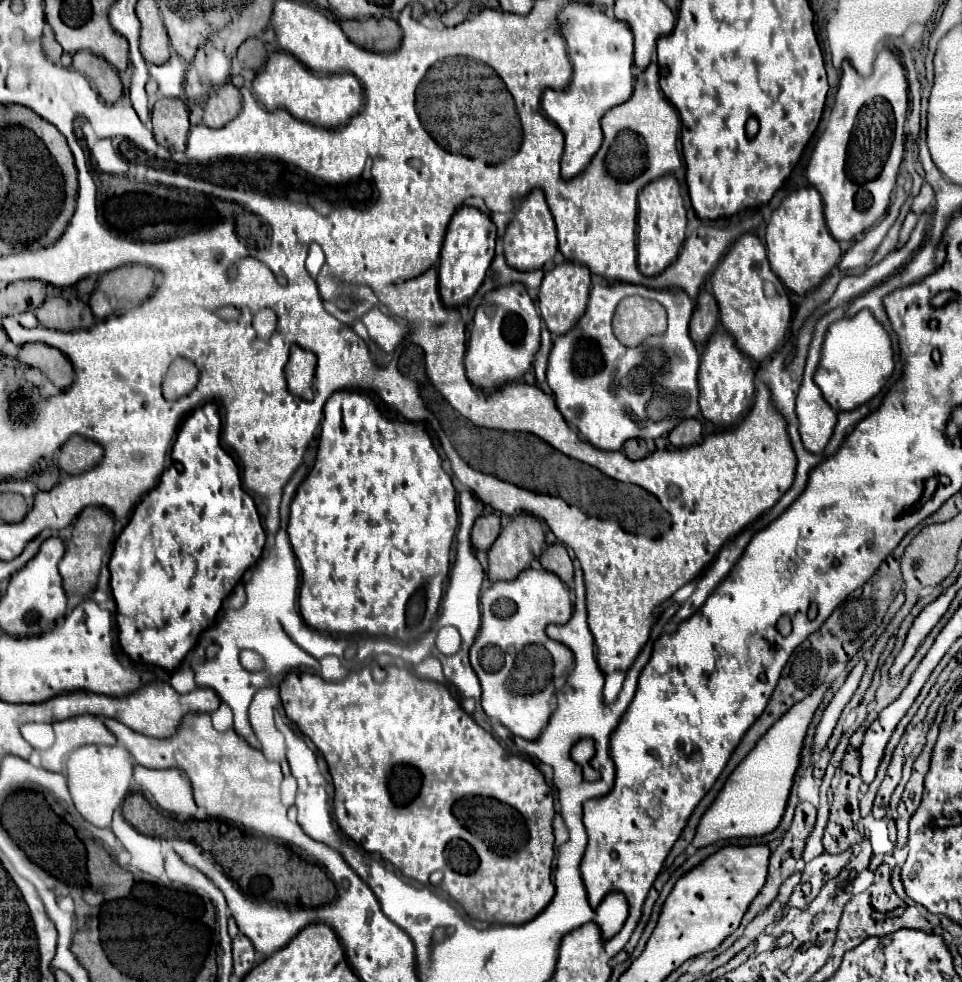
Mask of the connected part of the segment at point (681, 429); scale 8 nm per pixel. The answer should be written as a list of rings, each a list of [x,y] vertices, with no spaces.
[[[686,418],[684,422],[680,422],[680,426],[676,426],[676,430],[670,432],[668,440],[672,446],[692,446],[698,444],[702,438],[702,424],[696,418]]]

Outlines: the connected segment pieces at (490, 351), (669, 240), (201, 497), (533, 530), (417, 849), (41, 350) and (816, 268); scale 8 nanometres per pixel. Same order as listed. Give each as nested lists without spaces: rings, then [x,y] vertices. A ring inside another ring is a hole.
[[[520,282],[490,290],[474,314],[474,326],[464,358],[466,376],[472,384],[484,390],[500,388],[506,382],[520,380],[532,366],[534,354],[540,346],[540,314],[526,286]]]
[[[674,174],[652,180],[638,196],[638,268],[644,276],[654,276],[670,266],[686,238],[686,206]]]
[[[208,402],[208,406],[200,406],[198,410],[194,410],[188,416],[188,420],[180,428],[178,438],[174,442],[174,448],[172,448],[172,454],[170,454],[170,458],[172,458],[170,468],[164,470],[164,474],[160,478],[160,484],[154,490],[150,490],[142,498],[142,502],[136,506],[136,510],[132,512],[130,522],[126,524],[126,528],[122,530],[122,534],[118,536],[118,540],[114,544],[114,552],[112,552],[112,558],[110,558],[110,564],[108,564],[110,566],[110,576],[112,576],[110,578],[112,596],[114,596],[116,606],[118,606],[116,620],[118,620],[118,628],[120,628],[120,644],[122,644],[124,652],[130,658],[134,658],[134,660],[144,660],[144,662],[150,662],[150,664],[158,664],[158,666],[162,666],[166,670],[174,670],[176,666],[180,666],[184,656],[198,642],[198,636],[214,622],[214,618],[216,618],[216,614],[218,614],[218,610],[222,606],[222,600],[232,592],[232,588],[242,578],[242,574],[260,558],[264,542],[266,542],[266,534],[264,534],[264,528],[262,528],[262,522],[260,522],[260,514],[258,514],[256,502],[242,488],[238,464],[234,462],[234,458],[220,444],[220,426],[222,426],[222,420],[220,420],[218,406],[214,402]]]
[[[524,512],[514,514],[510,518],[510,522],[502,528],[502,532],[496,538],[494,546],[488,550],[488,572],[490,572],[488,578],[492,582],[516,578],[518,572],[522,572],[524,568],[528,568],[530,562],[544,552],[544,548],[546,548],[546,542],[544,542],[542,522],[538,518],[534,518],[532,514],[524,514]]]
[[[394,664],[386,666],[386,678],[382,682],[374,682],[372,676],[368,674],[368,684],[364,682],[364,674],[362,672],[350,672],[342,682],[326,682],[318,674],[310,674],[310,672],[302,672],[302,674],[300,672],[292,672],[292,674],[288,674],[280,682],[280,698],[282,698],[282,704],[284,704],[286,716],[292,722],[296,722],[298,728],[302,730],[302,734],[306,734],[316,744],[316,748],[324,754],[324,758],[328,762],[328,768],[330,768],[330,774],[332,774],[332,780],[334,780],[334,816],[336,816],[336,822],[354,842],[362,844],[364,850],[380,852],[382,858],[390,860],[396,868],[400,868],[404,876],[408,876],[408,878],[412,878],[416,882],[422,882],[422,884],[428,882],[432,872],[440,870],[444,874],[442,888],[458,904],[462,904],[464,910],[472,918],[478,918],[478,920],[498,922],[498,924],[524,924],[524,922],[536,918],[536,914],[540,914],[540,910],[544,910],[544,906],[548,906],[548,902],[554,896],[554,884],[552,884],[552,858],[554,858],[552,818],[554,818],[554,798],[552,798],[552,789],[548,786],[544,774],[530,760],[526,760],[520,754],[508,752],[490,732],[486,732],[482,726],[478,726],[472,720],[472,716],[468,716],[462,710],[460,702],[450,694],[450,690],[444,684],[432,682],[432,680],[422,680],[422,678],[418,678],[418,676],[410,674],[408,670],[398,668]],[[456,822],[460,822],[460,826],[464,826],[468,830],[468,834],[472,834],[474,838],[480,838],[480,840],[474,840],[472,836],[466,836],[466,830],[464,828],[456,828]],[[454,840],[456,842],[462,840],[460,844],[468,842],[470,846],[476,846],[476,856],[478,856],[476,870],[472,870],[468,874],[460,874],[460,872],[454,872],[450,868],[450,864],[442,860],[442,848],[446,848],[446,844],[450,844]],[[478,842],[484,842],[484,846],[488,846],[488,850],[494,852],[496,856],[514,856],[516,854],[516,858],[492,858],[492,854],[484,852],[484,848],[480,848]]]
[[[24,344],[18,348],[18,360],[26,366],[42,370],[46,378],[60,390],[68,388],[74,380],[74,370],[72,370],[70,360],[52,346]]]
[[[804,186],[788,194],[772,212],[766,226],[766,252],[776,276],[796,294],[806,294],[818,286],[836,266],[842,250],[824,226],[824,204],[814,186]]]

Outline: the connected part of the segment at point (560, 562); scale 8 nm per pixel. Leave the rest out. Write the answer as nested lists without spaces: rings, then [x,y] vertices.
[[[552,544],[546,548],[546,552],[540,556],[540,564],[554,572],[562,582],[570,582],[572,580],[572,558],[568,556],[568,550],[564,544]]]

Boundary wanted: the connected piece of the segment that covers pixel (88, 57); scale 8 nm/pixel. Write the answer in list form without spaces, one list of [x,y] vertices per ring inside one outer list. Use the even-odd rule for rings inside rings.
[[[76,52],[74,54],[74,62],[72,66],[76,66],[76,70],[80,74],[84,74],[100,92],[100,96],[106,102],[116,102],[122,96],[122,82],[116,74],[116,70],[104,62],[104,58],[92,54],[92,52]]]

